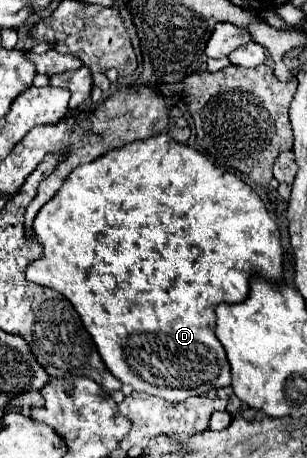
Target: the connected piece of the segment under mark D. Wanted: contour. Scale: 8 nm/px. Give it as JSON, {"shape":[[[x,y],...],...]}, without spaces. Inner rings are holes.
{"shape":[[[160,133],[160,135],[148,137],[148,139],[128,143],[126,147],[108,151],[106,155],[74,169],[66,177],[62,189],[38,211],[38,215],[34,219],[34,239],[44,249],[38,259],[28,263],[26,279],[32,283],[50,287],[54,291],[60,291],[74,305],[86,331],[90,333],[92,341],[96,343],[96,349],[98,349],[104,365],[118,381],[132,385],[136,391],[144,391],[148,395],[156,395],[156,397],[168,399],[168,401],[184,401],[192,395],[214,397],[216,389],[230,385],[230,365],[228,365],[224,347],[214,333],[216,305],[222,301],[224,303],[244,301],[250,293],[248,287],[250,287],[250,279],[254,275],[258,275],[266,281],[272,281],[272,283],[282,283],[282,279],[284,279],[284,267],[282,267],[284,257],[282,257],[282,247],[280,247],[280,231],[278,231],[278,225],[270,219],[262,199],[234,173],[228,173],[222,167],[212,165],[196,149],[174,141],[168,133]]]}

